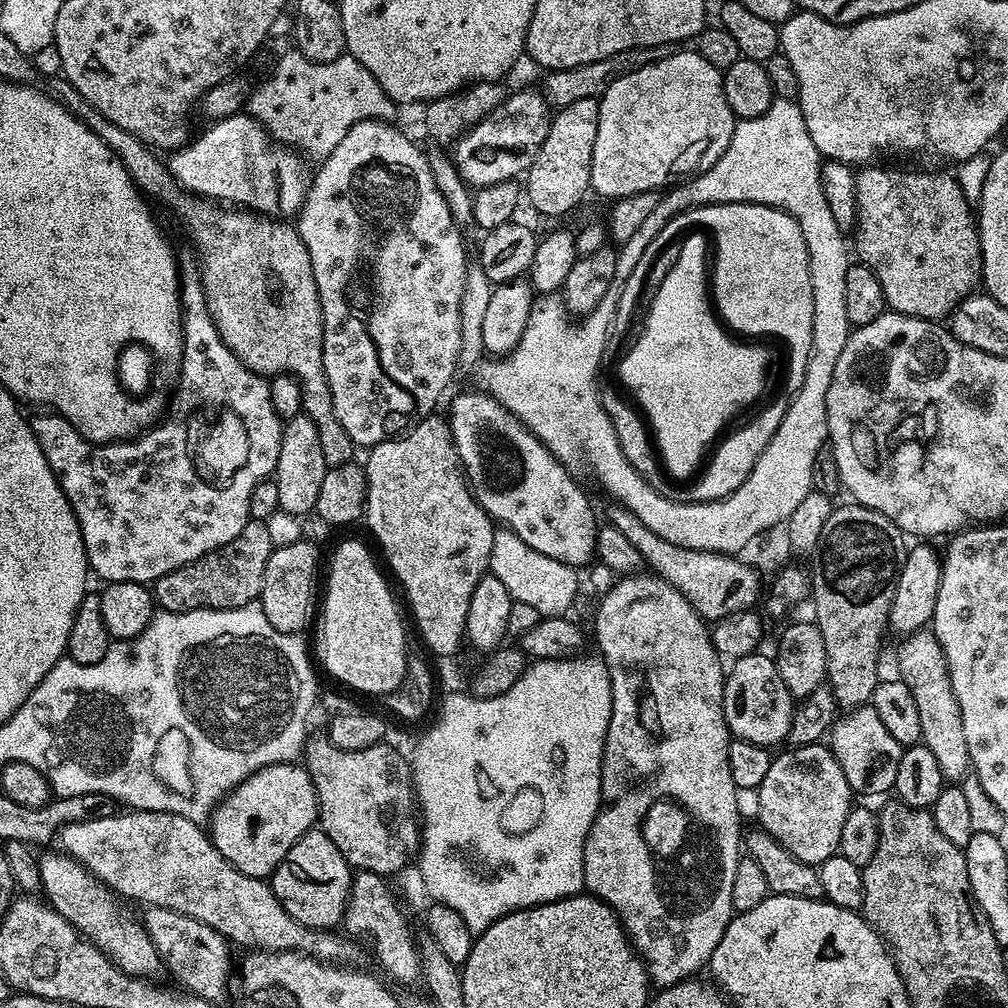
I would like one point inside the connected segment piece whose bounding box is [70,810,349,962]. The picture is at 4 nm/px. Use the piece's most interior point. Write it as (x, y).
(152, 856)

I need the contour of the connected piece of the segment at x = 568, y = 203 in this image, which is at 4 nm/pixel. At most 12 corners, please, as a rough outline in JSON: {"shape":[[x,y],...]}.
{"shape":[[597,98],[551,117],[529,200],[564,216],[592,187]]}

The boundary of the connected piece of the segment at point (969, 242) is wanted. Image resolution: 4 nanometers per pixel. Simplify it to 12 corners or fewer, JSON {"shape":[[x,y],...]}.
{"shape":[[856,172],[854,252],[939,321],[984,259],[955,175]]}

